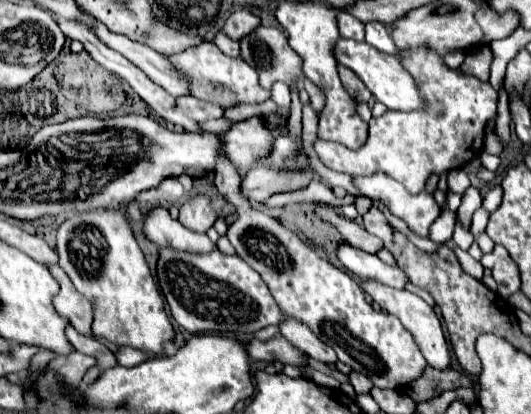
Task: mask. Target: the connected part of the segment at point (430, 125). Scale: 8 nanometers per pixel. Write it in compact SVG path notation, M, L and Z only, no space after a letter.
M405 48L399 62L413 76L425 106L411 112L387 110L369 122L369 138L359 150L349 150L343 144L319 140L315 152L321 162L337 172L351 176L371 176L383 172L401 182L411 194L425 190L431 174L443 174L463 168L483 152L485 126L497 112L497 92L489 82L465 76L459 68L451 70L443 58L431 48Z

